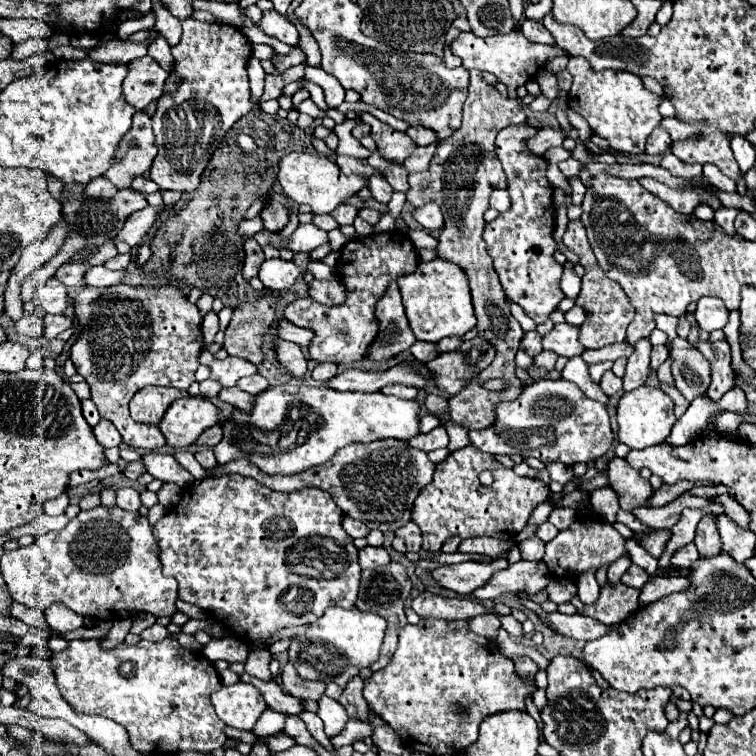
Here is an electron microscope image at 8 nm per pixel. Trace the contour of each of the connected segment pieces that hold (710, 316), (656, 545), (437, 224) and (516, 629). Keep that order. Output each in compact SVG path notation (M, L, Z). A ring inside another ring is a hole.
M702 297L696 303L696 311L694 311L694 317L696 317L700 329L704 329L708 333L714 329L724 329L724 325L728 323L728 315L730 315L730 311L716 297Z
M656 531L656 533L636 533L634 539L652 555L652 557L660 557L668 545L668 541L672 539L670 531Z
M426 203L424 207L418 207L414 213L414 219L428 231L438 231L444 227L444 217L436 203Z
M504 615L504 617L500 617L500 621L502 621L502 627L512 635L512 637L524 637L524 631L522 631L522 625L512 617L512 615Z

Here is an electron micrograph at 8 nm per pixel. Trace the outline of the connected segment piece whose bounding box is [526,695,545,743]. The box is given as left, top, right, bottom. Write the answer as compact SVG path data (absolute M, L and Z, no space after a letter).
M530 695L530 697L526 697L526 711L535 719L537 722L538 728L539 728L539 740L540 743L545 742L542 729L543 729L543 722L540 718L540 711L533 703L533 698Z

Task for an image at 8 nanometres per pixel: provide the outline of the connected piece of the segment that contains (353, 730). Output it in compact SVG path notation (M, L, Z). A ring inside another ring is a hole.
M350 719L338 737L330 737L330 743L338 749L342 745L352 745L356 739L364 739L370 735L372 735L372 727L368 723Z

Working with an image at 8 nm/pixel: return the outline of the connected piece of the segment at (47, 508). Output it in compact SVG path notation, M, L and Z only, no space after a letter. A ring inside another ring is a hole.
M64 493L64 495L60 495L60 499L46 501L46 503L44 503L44 513L46 513L46 515L60 515L60 513L64 513L66 507L68 507L68 497L66 497L66 493Z

